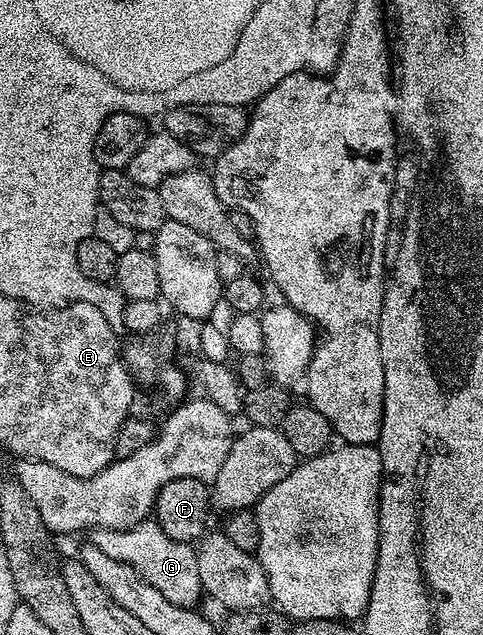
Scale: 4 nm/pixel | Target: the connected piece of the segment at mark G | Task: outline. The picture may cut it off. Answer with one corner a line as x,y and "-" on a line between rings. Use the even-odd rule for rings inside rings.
156,518
144,519
139,525
128,527
125,531
98,527
92,532
91,542
103,549
107,557
115,557
115,561
123,561
134,567
148,583
159,589
159,593
163,593
163,597
167,597
167,601
193,609
198,606
197,602
203,599
197,547
192,543
180,543
167,537

